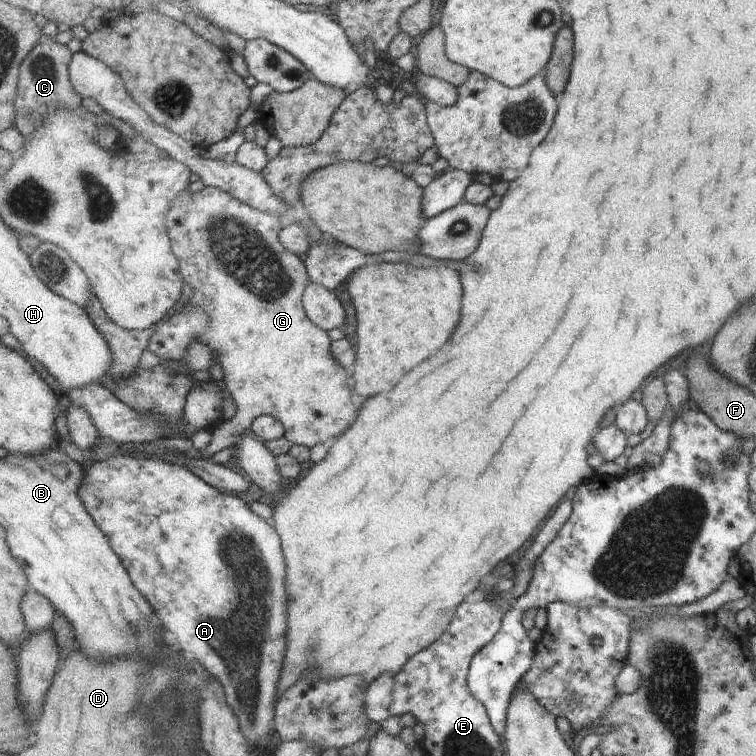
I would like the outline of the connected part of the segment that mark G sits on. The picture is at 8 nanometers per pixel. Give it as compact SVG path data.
M205 187L201 191L190 194L188 190L185 190L183 194L179 195L174 204L171 206L170 213L167 214L167 230L170 230L171 244L174 247L174 253L179 259L179 264L182 267L182 274L184 281L189 284L193 289L193 297L187 306L191 310L203 306L207 312L211 315L211 328L208 332L203 332L199 336L199 340L211 348L213 356L216 362L221 367L223 372L222 380L225 382L226 390L232 395L234 402L237 406L236 415L231 419L225 419L221 422L217 429L212 432L212 441L210 445L203 450L205 457L207 454L217 454L221 450L228 450L231 447L236 447L240 443L240 439L251 431L252 422L263 415L274 416L277 420L280 420L286 430L286 439L293 445L307 446L307 448L313 448L313 446L319 446L319 444L326 445L331 438L337 438L341 436L349 426L353 426L353 422L357 420L357 412L359 408L355 406L353 402L353 392L351 392L352 378L347 376L347 370L344 366L341 366L337 360L335 360L334 354L331 354L331 338L327 334L323 327L317 326L307 314L306 307L304 306L304 293L307 286L310 285L310 274L307 274L306 262L297 254L293 254L290 250L287 250L286 246L283 246L281 242L281 233L286 225L286 222L275 216L275 214L269 214L264 210L257 210L254 206L249 206L246 202L233 198L230 194L223 192L215 187Z

